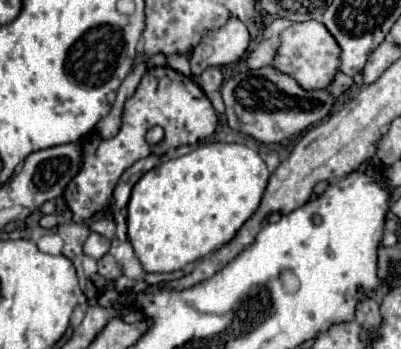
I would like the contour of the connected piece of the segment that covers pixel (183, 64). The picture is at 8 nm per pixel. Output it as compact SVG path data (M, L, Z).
M173 54L173 56L167 58L167 64L169 64L173 70L177 70L177 72L181 72L181 74L185 74L185 76L191 74L191 70L189 70L189 56L187 56L187 54Z

